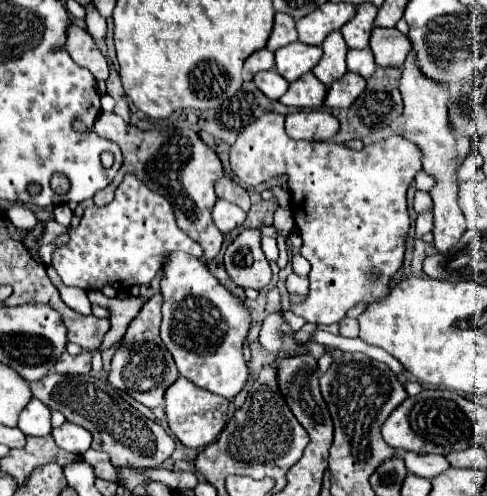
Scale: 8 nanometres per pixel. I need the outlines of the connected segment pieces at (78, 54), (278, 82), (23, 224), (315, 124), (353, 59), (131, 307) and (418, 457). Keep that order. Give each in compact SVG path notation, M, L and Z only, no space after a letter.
M75 24L69 26L69 38L67 38L65 48L79 66L87 68L95 76L95 80L107 80L109 78L109 64L87 30L83 30Z
M275 68L267 72L257 72L253 82L267 98L273 98L273 100L279 100L287 92L287 86L289 86L289 82Z
M13 204L9 210L5 210L5 216L21 230L29 230L29 228L33 228L37 224L35 214L23 204Z
M321 110L293 112L285 116L285 132L293 140L329 140L337 130L337 118Z
M371 48L365 50L349 50L347 54L347 70L355 72L363 78L369 78L375 72L375 58L371 54Z
M91 290L89 292L89 300L93 304L99 304L103 308L107 308L111 312L109 322L110 330L105 335L105 350L111 348L115 342L119 342L131 322L133 316L137 316L137 312L141 310L141 306L145 304L143 296L125 296L125 298L107 298L103 296L99 290Z
M405 452L403 456L405 466L411 474L419 474L421 478L435 478L441 472L445 472L449 466L449 462L445 460L445 456L437 456L437 454L417 454L417 452Z

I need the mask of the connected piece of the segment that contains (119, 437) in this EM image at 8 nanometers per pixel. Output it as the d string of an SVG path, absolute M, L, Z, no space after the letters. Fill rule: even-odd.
M49 372L47 378L41 378L41 382L29 382L29 388L33 398L47 404L51 410L61 412L69 422L89 430L93 436L91 448L107 452L115 468L157 468L171 458L175 450L175 442L163 426L145 418L131 404L127 404L109 382L91 374L69 376Z

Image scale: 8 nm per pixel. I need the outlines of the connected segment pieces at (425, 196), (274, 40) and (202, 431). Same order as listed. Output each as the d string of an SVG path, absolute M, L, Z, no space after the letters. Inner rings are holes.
M417 192L417 194L415 194L415 212L417 212L417 214L431 210L431 206L433 206L433 204L431 204L429 192Z
M275 14L275 26L273 26L273 32L267 40L267 48L271 52L275 52L277 48L285 46L285 44L291 44L297 40L297 30L295 30L295 20L289 16L289 14Z
M179 378L175 384L171 384L165 392L165 412L171 432L177 436L177 440L187 448L205 448L223 430L227 424L227 412L229 412L229 400L221 398L209 390L203 390L189 382L187 378Z

